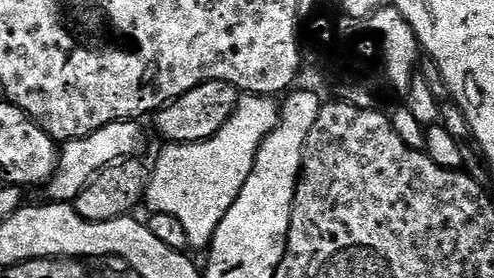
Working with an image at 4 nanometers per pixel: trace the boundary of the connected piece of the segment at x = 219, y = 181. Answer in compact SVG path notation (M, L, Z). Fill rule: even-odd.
M243 94L220 133L199 143L163 146L162 156L152 163L145 206L150 206L151 212L176 217L184 225L191 248L209 248L215 229L228 209L232 209L240 189L244 189L248 173L252 173L260 145L274 132L279 118L279 104L271 96Z

